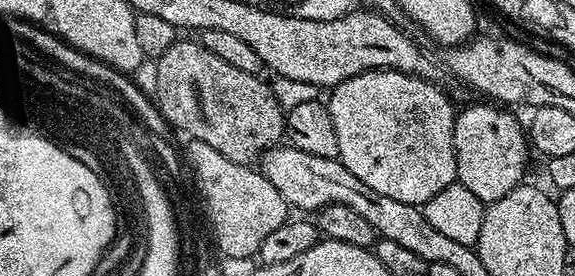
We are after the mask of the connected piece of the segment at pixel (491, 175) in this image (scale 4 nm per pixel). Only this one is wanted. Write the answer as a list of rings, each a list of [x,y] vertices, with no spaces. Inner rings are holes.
[[[495,103],[483,104],[487,105],[471,105],[456,112],[453,139],[458,184],[469,187],[477,199],[490,203],[513,191],[524,180],[529,137],[524,126],[522,129],[518,119],[511,114],[514,112]]]

